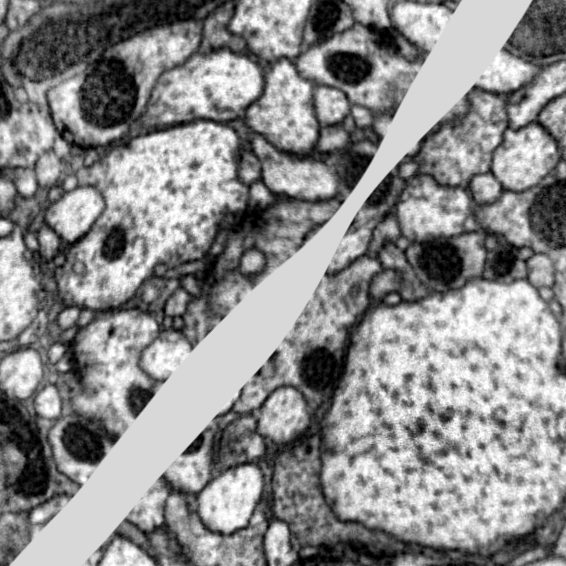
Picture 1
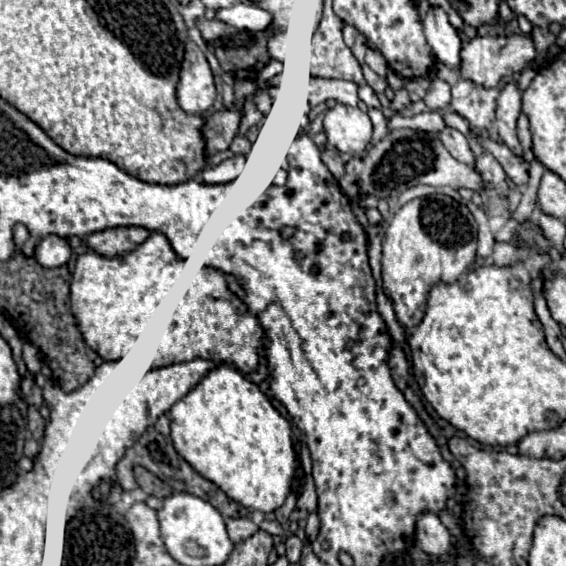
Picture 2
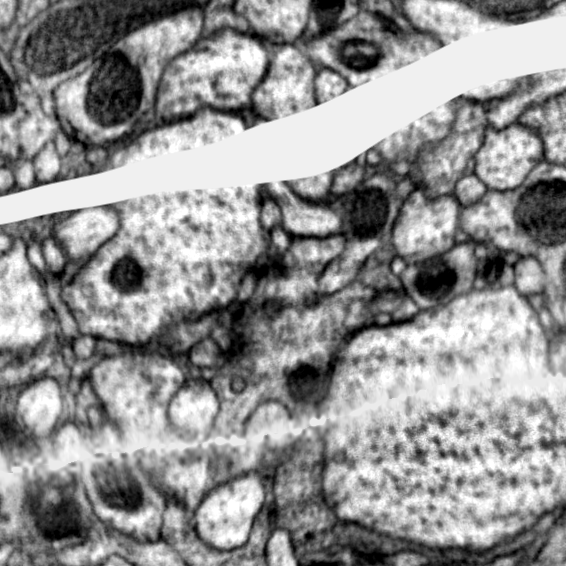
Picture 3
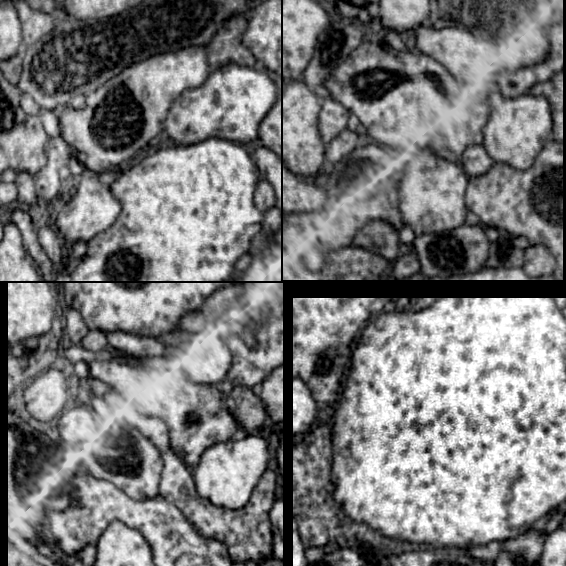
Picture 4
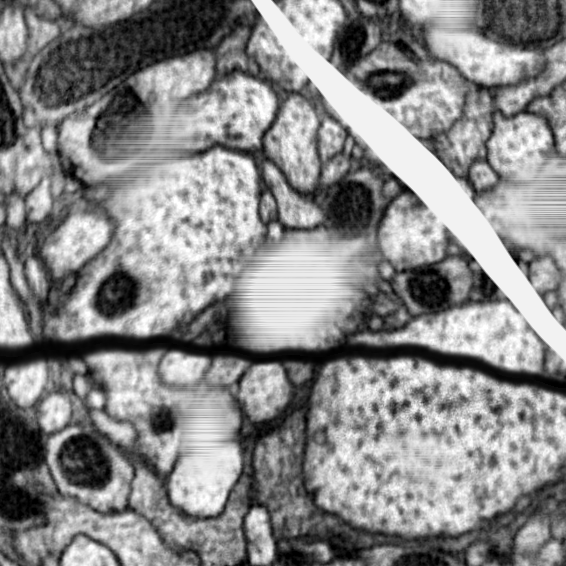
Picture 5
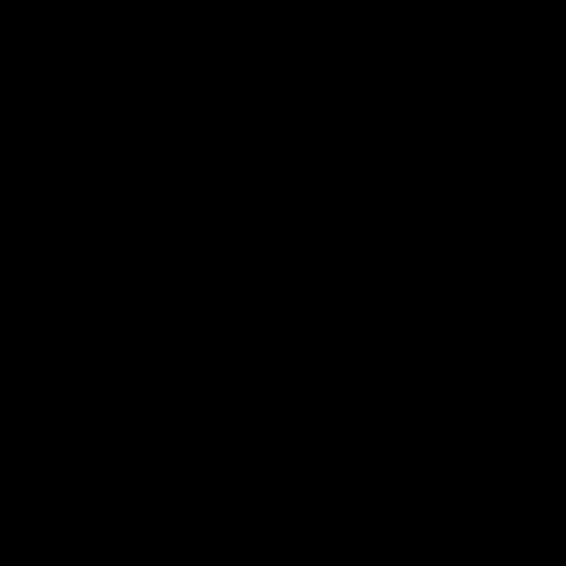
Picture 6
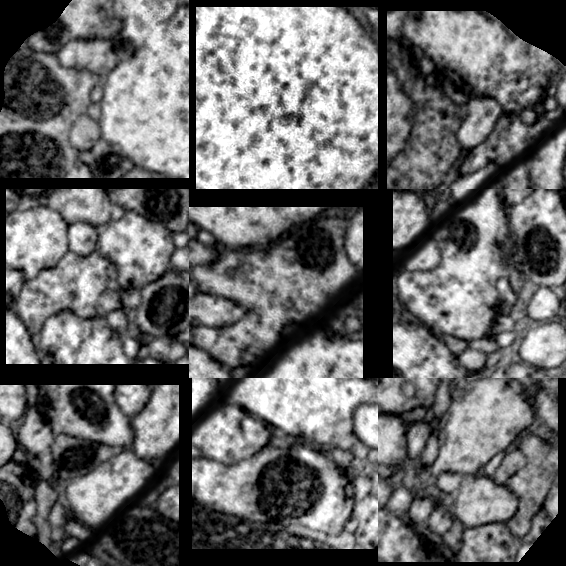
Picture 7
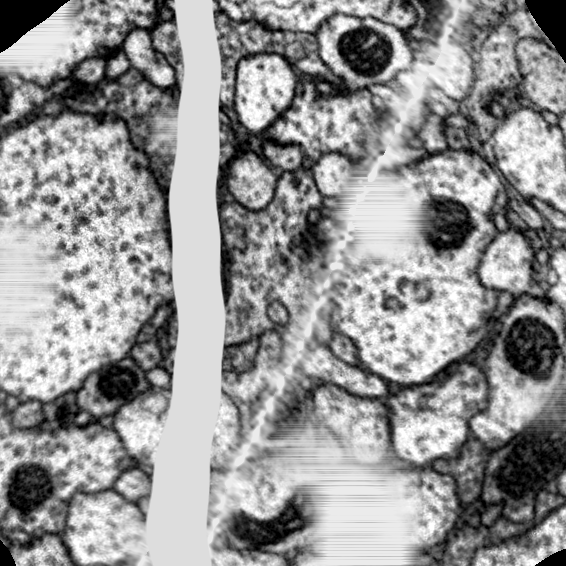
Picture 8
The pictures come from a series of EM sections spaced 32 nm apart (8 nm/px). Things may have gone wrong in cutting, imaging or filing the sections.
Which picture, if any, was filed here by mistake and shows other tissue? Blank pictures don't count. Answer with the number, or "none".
2

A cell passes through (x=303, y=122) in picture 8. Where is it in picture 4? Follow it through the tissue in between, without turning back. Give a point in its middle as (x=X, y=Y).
(x=197, y=421)

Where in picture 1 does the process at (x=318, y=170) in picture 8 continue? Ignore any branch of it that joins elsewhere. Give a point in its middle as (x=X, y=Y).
(x=169, y=356)

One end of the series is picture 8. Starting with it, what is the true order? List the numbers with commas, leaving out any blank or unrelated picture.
8, 4, 5, 3, 7, 1

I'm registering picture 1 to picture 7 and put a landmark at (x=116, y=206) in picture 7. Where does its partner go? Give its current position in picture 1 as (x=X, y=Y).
(x=474, y=230)

